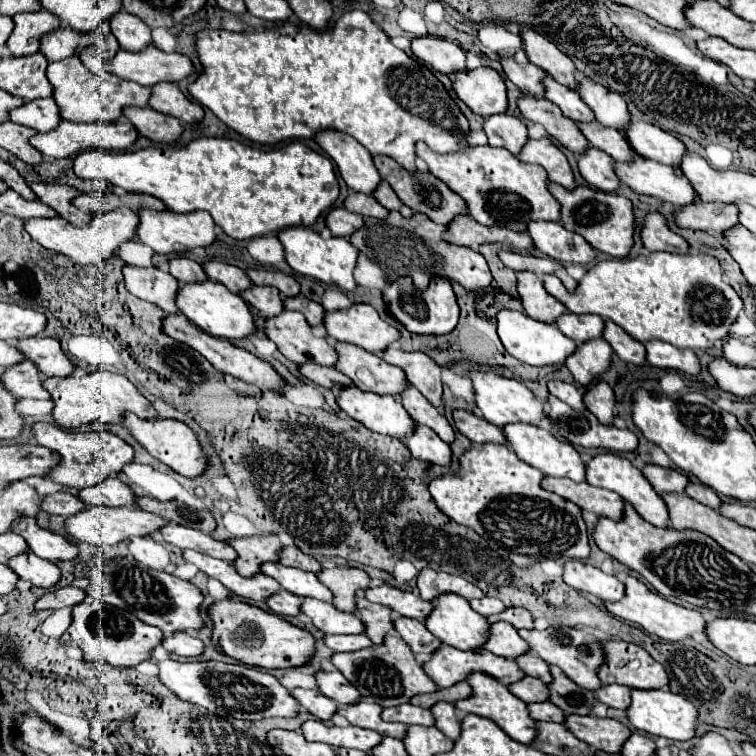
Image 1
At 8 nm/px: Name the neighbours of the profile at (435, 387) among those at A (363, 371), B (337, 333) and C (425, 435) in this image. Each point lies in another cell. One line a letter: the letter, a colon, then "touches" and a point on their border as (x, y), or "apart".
A: touches (397, 367)
B: touches (387, 348)
C: apart

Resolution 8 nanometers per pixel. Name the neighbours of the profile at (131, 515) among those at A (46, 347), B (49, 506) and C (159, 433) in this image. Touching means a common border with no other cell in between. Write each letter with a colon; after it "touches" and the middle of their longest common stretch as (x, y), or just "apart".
A: apart
B: touches (77, 512)
C: apart

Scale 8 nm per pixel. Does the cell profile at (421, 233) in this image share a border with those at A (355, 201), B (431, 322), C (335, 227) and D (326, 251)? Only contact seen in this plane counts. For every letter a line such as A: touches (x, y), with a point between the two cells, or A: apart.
A: touches (375, 217)
B: touches (427, 286)
C: touches (358, 229)
D: touches (353, 244)

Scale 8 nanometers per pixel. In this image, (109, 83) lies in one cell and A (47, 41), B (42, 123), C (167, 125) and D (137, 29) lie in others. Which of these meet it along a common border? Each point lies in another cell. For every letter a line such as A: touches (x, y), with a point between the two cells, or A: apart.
A: touches (63, 58)
B: touches (58, 107)
C: touches (131, 106)
D: apart

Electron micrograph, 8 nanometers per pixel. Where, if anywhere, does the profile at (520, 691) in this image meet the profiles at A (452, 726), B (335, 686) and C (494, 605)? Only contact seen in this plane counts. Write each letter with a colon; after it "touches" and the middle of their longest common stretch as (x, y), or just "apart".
A: apart
B: apart
C: apart

